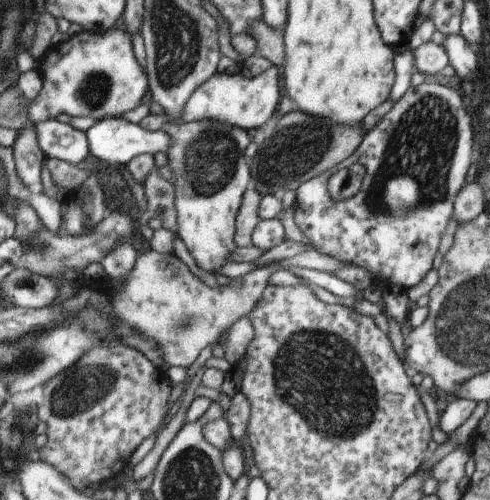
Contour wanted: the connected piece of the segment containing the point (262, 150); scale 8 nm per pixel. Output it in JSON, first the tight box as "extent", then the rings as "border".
{"extent":[251,110,365,197],"border":[[[297,110],[281,115],[276,131],[252,155],[251,164],[255,167],[253,177],[257,193],[280,197],[287,191],[297,191],[303,183],[340,166],[361,145],[365,135],[360,123],[349,127],[333,123],[331,119],[324,117],[305,115],[303,111]]]}

